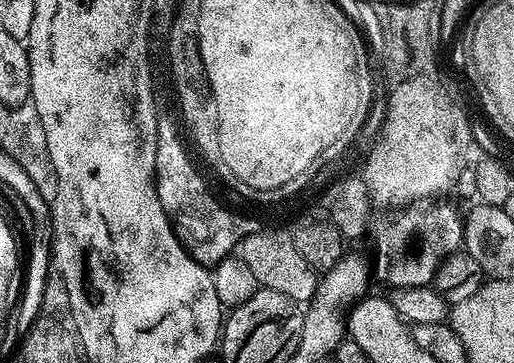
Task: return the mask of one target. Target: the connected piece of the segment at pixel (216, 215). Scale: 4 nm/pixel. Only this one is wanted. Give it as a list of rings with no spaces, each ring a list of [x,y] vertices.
[[[160,121],[157,128],[157,156],[155,157],[155,195],[161,200],[161,208],[165,208],[167,218],[175,229],[177,240],[187,249],[187,255],[203,266],[213,268],[221,260],[232,257],[248,238],[247,230],[255,226],[253,222],[239,222],[239,218],[231,218],[231,214],[223,214],[211,198],[207,198],[207,190],[203,187],[208,179],[199,182],[195,178],[193,164],[181,160],[181,154],[174,143],[171,130],[172,121]]]

